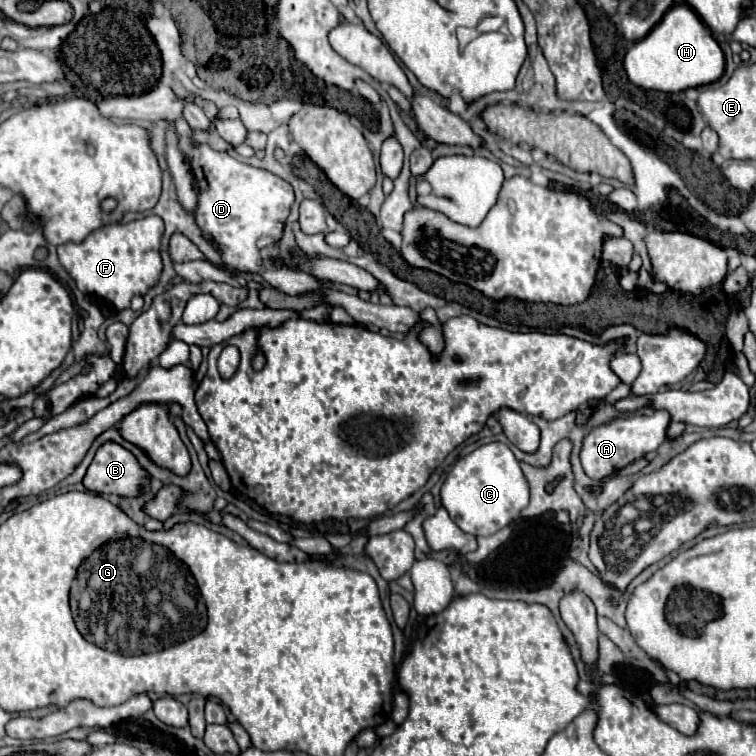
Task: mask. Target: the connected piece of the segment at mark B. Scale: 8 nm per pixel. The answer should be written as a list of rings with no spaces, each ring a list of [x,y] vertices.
[[[108,442],[96,452],[96,458],[82,482],[88,490],[98,494],[134,496],[142,486],[146,486],[146,482],[150,482],[150,478],[128,450]]]

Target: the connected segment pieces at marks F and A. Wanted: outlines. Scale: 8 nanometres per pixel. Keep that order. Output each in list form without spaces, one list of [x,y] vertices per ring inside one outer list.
[[[146,216],[128,224],[108,224],[90,232],[82,242],[66,242],[58,246],[62,266],[76,280],[78,290],[94,298],[102,298],[116,310],[130,306],[134,296],[144,296],[150,286],[160,278],[162,258],[160,240],[164,234],[164,222],[158,216]]]
[[[654,410],[654,414],[634,414],[634,416],[620,416],[612,418],[606,424],[600,424],[592,428],[584,440],[582,440],[582,450],[580,450],[580,462],[584,472],[592,480],[602,480],[610,474],[616,474],[620,468],[628,466],[634,460],[644,458],[646,454],[654,452],[664,440],[666,440],[666,430],[670,424],[670,412],[668,410]]]

